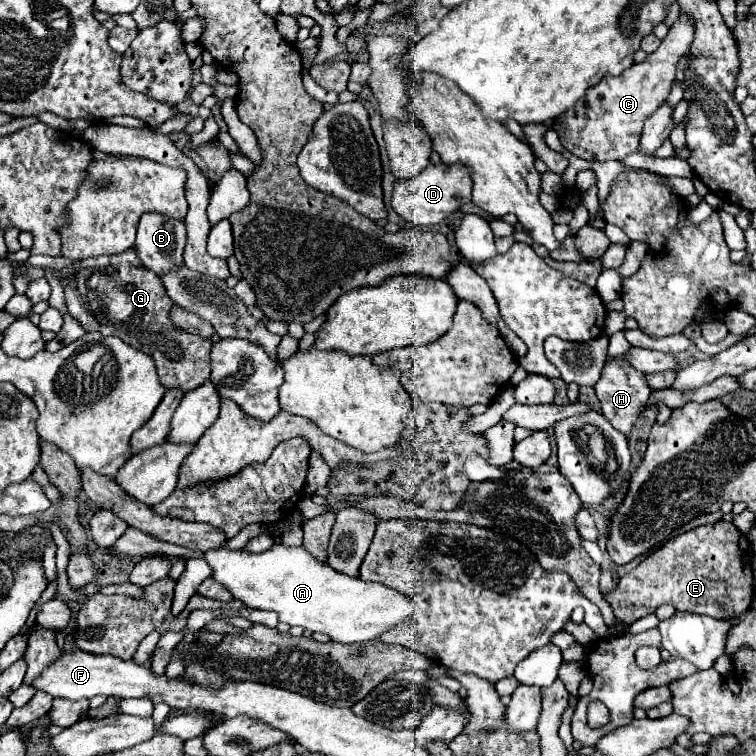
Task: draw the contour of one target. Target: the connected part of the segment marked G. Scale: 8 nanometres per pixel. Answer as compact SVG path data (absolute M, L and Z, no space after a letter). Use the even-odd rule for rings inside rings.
M134 250L114 256L86 258L70 268L62 268L58 278L66 294L68 312L80 322L80 326L86 332L118 336L126 344L152 356L164 388L190 392L210 378L212 342L172 326L168 314L174 302L166 294L160 278L140 266Z

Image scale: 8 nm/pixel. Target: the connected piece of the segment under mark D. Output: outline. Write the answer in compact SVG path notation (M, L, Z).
M428 164L416 178L398 180L394 184L394 196L392 206L394 210L408 222L416 226L436 226L442 220L446 220L452 212L456 212L462 204L472 200L472 170L464 164Z

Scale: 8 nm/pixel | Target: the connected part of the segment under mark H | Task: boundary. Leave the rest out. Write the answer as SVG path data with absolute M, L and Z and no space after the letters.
M618 354L614 356L612 360L606 362L604 370L602 370L602 376L600 380L596 382L594 390L596 390L596 396L600 400L600 410L602 414L608 418L608 422L620 430L622 434L630 434L636 418L640 416L642 412L642 406L644 402L648 400L648 396L652 394L650 386L646 384L646 374L644 372L638 372L638 370L632 370L632 366L628 366L628 362L624 362L624 354Z

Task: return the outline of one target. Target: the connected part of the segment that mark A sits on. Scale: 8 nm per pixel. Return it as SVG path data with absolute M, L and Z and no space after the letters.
M274 544L262 554L218 548L204 552L204 560L212 568L212 578L248 608L278 612L280 622L302 626L308 632L324 632L342 644L374 640L408 618L414 610L412 602L400 592L340 574L328 564L312 558L302 546L290 548Z

